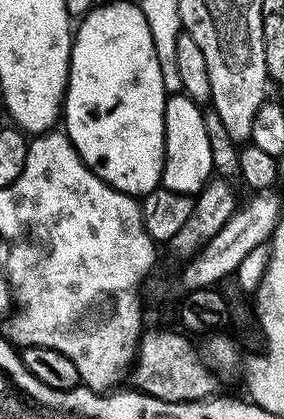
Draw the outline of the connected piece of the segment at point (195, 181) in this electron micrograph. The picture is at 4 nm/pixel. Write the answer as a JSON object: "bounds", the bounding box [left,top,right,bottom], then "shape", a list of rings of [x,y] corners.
{"bounds":[163,94,213,197],"shape":[[[172,94],[164,102],[164,178],[163,187],[171,192],[195,197],[213,175],[210,138],[206,138],[206,122],[201,105],[189,96]]]}

